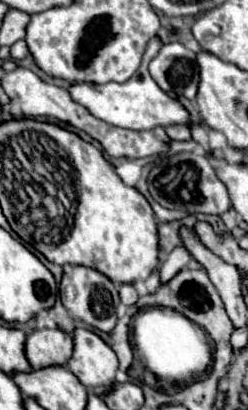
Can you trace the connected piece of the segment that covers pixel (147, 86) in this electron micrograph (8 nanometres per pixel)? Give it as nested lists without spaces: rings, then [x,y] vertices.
[[[157,37],[152,38],[147,44],[141,67],[125,83],[115,83],[115,81],[109,81],[109,83],[103,83],[103,85],[95,85],[95,83],[71,83],[69,85],[71,97],[79,105],[83,105],[93,117],[99,117],[101,121],[107,121],[107,123],[111,123],[115,127],[125,127],[125,129],[141,131],[141,129],[153,129],[157,125],[161,125],[161,127],[167,127],[167,125],[173,125],[173,123],[189,125],[191,119],[189,119],[187,109],[177,99],[169,97],[165,91],[161,91],[157,87],[157,83],[151,79],[149,71],[147,71],[149,59],[156,55],[160,48],[160,39]]]

